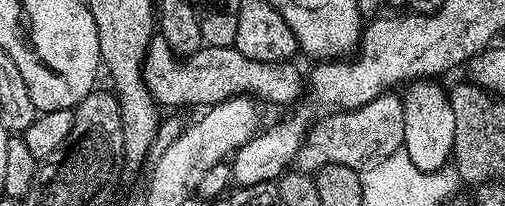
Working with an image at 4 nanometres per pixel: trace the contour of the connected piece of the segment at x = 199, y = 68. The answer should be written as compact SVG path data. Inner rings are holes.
M161 37L152 39L147 46L147 55L143 58L143 80L149 89L156 104L160 108L183 109L179 107L199 107L206 109L223 103L226 99L234 99L237 95L254 97L256 100L267 103L291 103L295 105L300 102L299 94L305 91L305 75L295 68L294 62L266 63L265 61L253 61L253 57L245 57L237 48L233 47L209 47L202 46L191 55L180 57L175 50Z

